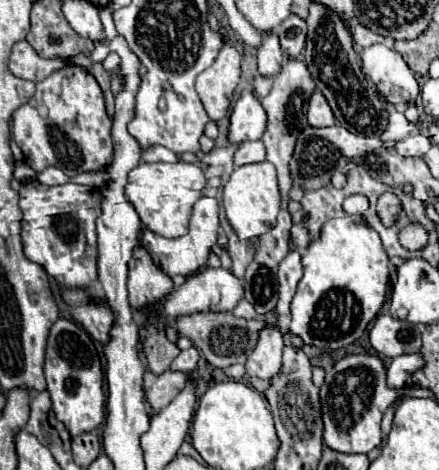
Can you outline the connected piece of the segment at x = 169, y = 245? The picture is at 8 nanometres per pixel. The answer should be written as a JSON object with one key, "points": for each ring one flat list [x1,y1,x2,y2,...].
{"points":[[201,197,193,205,193,215,191,215,191,221,189,221,189,233,187,235,177,237,177,239,165,239,165,237,149,231,147,227,143,227,143,231,141,231,141,245,149,251,153,263,163,273,167,273,169,277,175,277,175,275,189,277,189,275,197,273,201,265,207,263,209,251,217,243,217,231,219,231,219,205,217,205,217,199]]}

